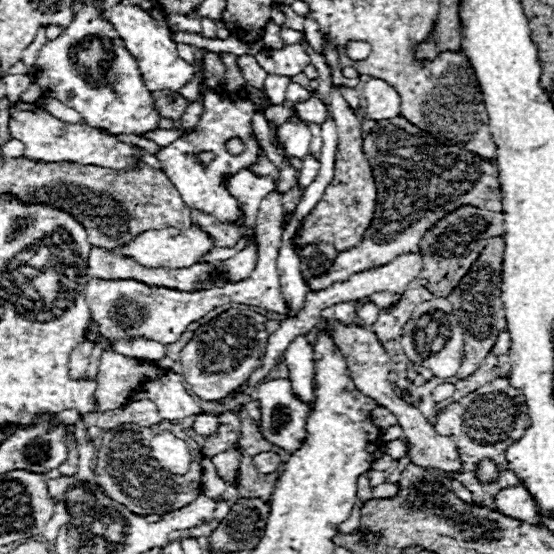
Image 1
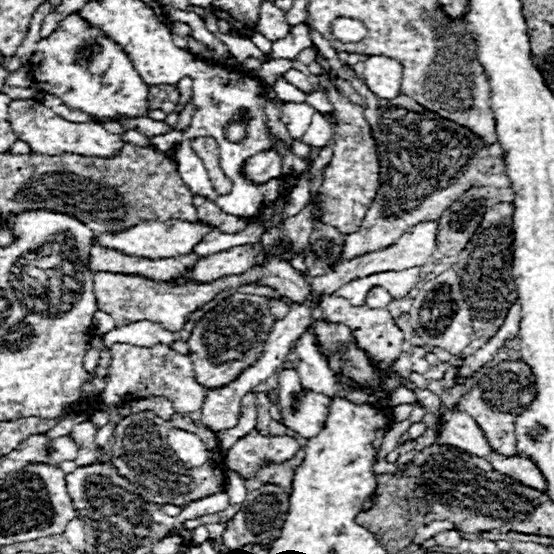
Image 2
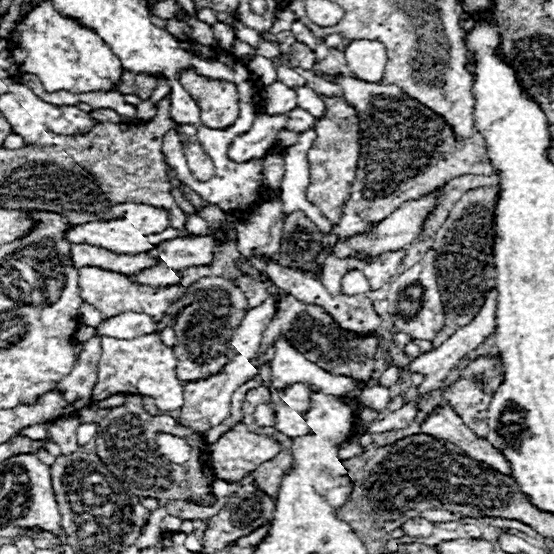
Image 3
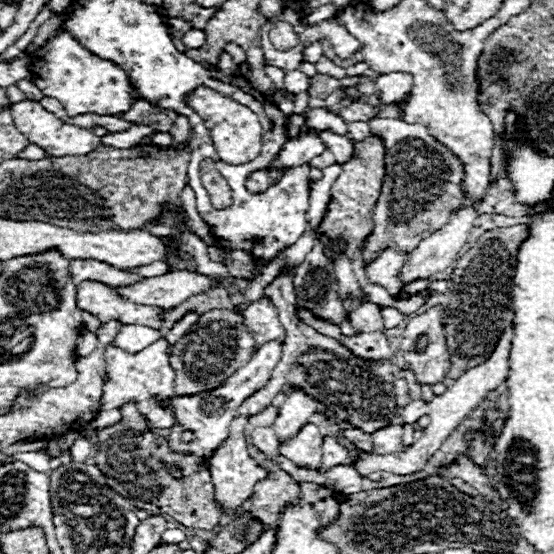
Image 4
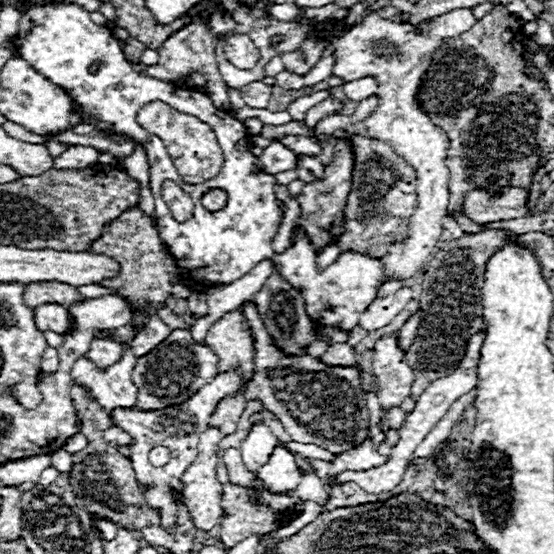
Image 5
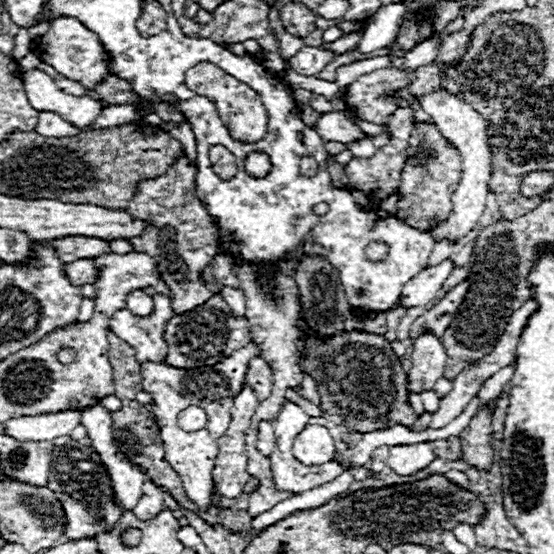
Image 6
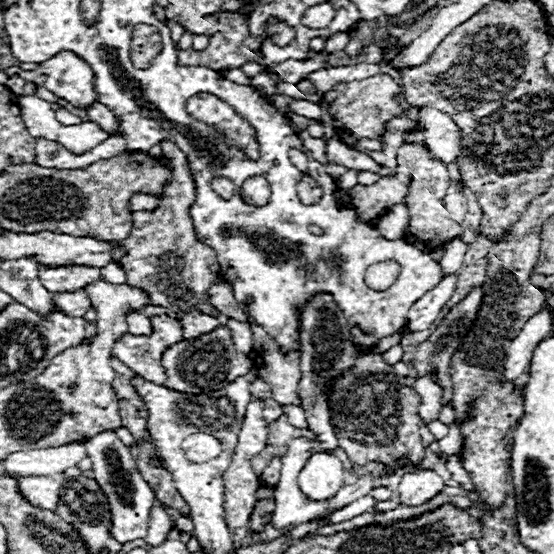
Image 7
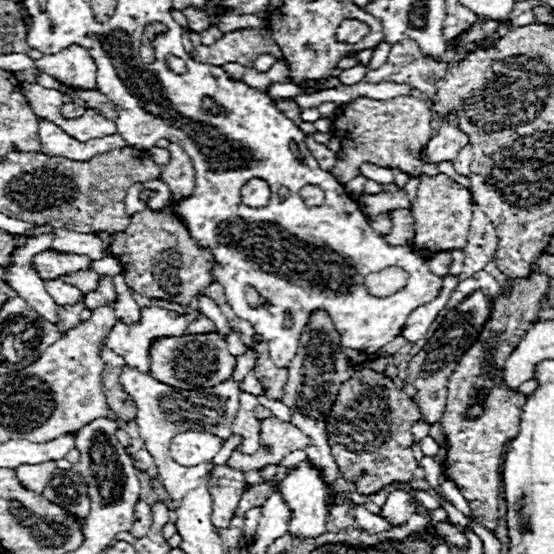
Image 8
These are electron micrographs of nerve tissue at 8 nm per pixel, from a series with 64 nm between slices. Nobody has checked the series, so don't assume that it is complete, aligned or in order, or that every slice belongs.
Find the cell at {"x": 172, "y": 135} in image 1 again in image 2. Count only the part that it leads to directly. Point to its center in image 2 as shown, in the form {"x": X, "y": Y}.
{"x": 150, "y": 128}

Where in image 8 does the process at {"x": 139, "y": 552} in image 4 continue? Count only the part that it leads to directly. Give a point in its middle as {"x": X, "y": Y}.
{"x": 144, "y": 514}

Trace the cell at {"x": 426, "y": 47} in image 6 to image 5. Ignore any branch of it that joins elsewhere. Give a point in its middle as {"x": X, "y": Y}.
{"x": 356, "y": 91}

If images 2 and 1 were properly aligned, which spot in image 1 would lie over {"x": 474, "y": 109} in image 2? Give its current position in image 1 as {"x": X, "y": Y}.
{"x": 474, "y": 135}

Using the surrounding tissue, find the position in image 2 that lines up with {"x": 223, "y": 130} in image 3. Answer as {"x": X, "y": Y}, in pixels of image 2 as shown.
{"x": 244, "y": 147}

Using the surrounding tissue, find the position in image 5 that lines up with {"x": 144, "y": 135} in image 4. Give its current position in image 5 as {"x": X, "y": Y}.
{"x": 104, "y": 155}

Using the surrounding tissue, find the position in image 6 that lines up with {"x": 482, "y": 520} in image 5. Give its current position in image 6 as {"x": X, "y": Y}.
{"x": 509, "y": 500}

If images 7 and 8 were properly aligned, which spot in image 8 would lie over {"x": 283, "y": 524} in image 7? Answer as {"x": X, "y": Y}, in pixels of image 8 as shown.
{"x": 269, "y": 525}

